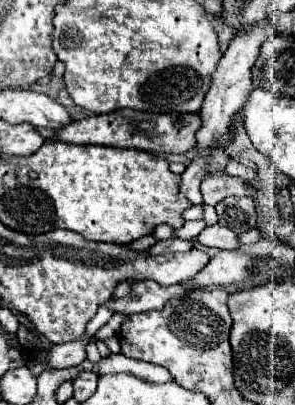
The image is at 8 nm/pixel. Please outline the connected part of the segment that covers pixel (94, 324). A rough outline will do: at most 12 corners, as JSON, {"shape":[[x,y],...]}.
{"shape":[[99,304],[95,317],[89,321],[85,333],[94,336],[113,312]]}

